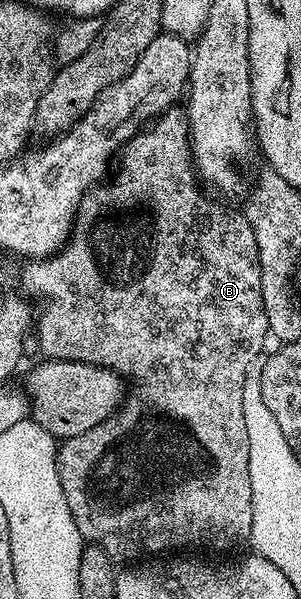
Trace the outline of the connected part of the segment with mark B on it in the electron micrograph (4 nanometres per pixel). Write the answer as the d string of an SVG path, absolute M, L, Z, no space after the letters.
M181 107L170 108L157 117L153 126L139 131L121 149L121 160L122 169L115 174L114 180L107 179L91 188L78 203L78 215L74 218L74 227L64 247L52 256L29 261L22 272L22 288L27 292L25 295L36 296L42 303L42 309L39 312L37 309L36 312L36 336L38 332L38 344L43 352L41 355L52 360L75 360L110 368L132 385L128 399L113 416L100 422L100 426L92 426L92 430L84 434L61 441L58 450L60 486L64 486L68 510L72 510L72 518L83 541L98 544L115 562L158 558L163 554L177 553L174 552L177 548L211 548L214 552L226 552L237 544L245 545L252 530L252 478L250 432L246 429L246 390L251 379L250 367L258 355L263 355L262 347L270 336L264 310L264 294L260 294L260 258L256 238L245 215L229 216L226 212L206 212L202 205L203 189L190 155L190 129L186 127L186 114Z

